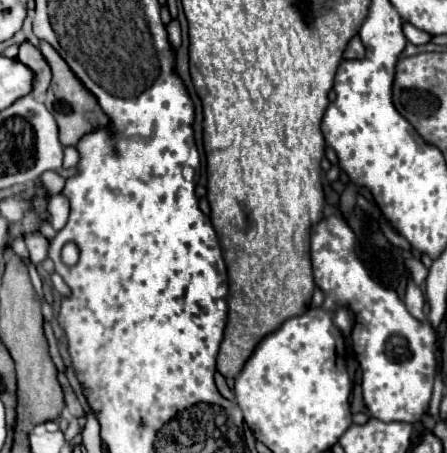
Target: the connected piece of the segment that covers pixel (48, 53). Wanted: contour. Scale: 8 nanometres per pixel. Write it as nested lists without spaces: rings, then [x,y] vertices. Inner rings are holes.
[[[45,41],[39,45],[39,51],[47,59],[47,63],[49,63],[51,71],[53,71],[53,79],[51,79],[51,85],[49,85],[49,91],[47,91],[47,97],[45,97],[45,107],[53,113],[53,117],[57,121],[61,143],[65,143],[65,145],[77,143],[91,129],[105,127],[109,123],[109,119],[105,117],[105,121],[103,121],[103,111],[97,105],[95,97],[79,83],[79,79],[73,75],[69,65],[61,59],[61,55],[49,43],[45,43]]]

